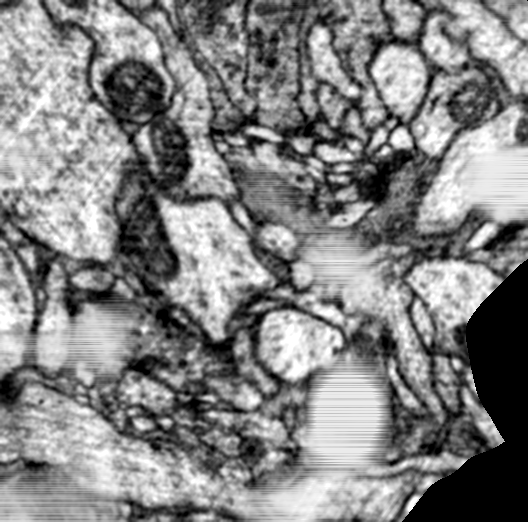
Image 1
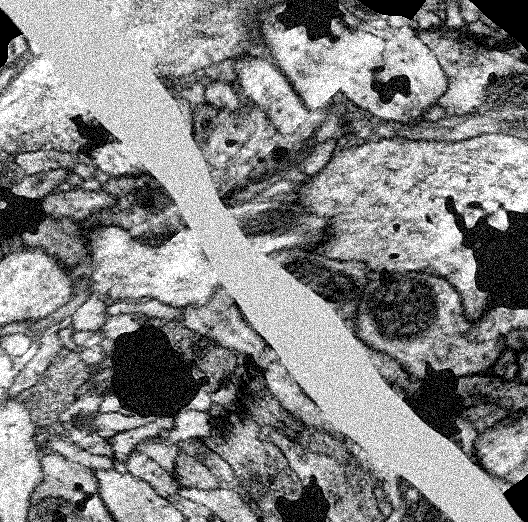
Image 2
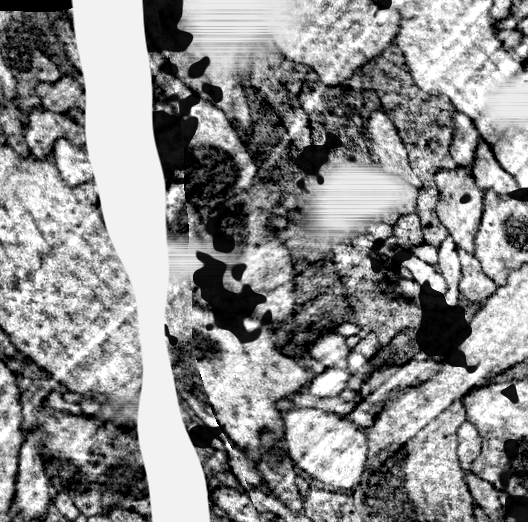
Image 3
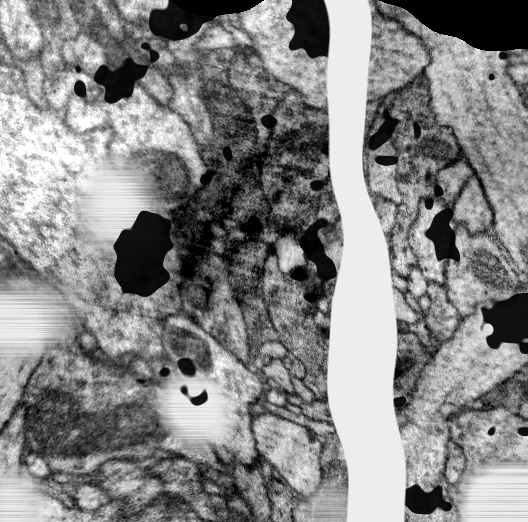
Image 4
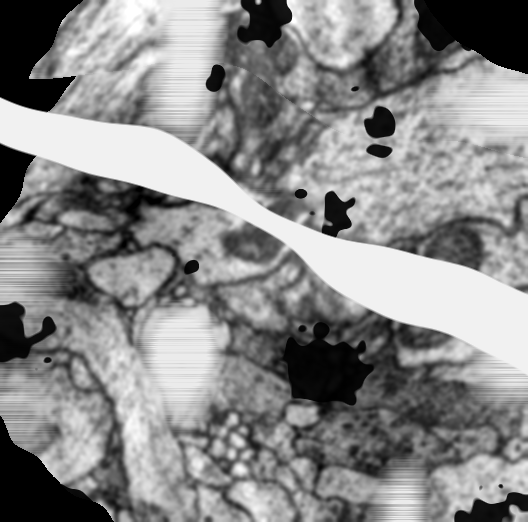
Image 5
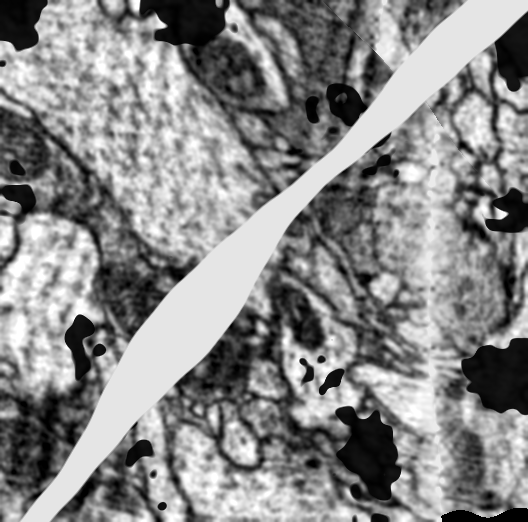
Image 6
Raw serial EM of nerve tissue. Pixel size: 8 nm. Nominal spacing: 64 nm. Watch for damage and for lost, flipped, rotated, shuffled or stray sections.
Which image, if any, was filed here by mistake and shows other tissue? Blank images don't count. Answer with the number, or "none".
none

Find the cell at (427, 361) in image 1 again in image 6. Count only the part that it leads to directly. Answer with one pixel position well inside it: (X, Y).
(497, 456)

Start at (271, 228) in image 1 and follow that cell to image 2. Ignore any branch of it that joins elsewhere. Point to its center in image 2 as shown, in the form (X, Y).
(121, 327)

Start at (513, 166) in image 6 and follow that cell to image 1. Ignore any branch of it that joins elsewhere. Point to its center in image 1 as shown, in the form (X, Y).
(459, 102)

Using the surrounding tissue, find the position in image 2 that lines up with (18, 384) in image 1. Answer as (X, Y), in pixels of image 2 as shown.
(265, 38)

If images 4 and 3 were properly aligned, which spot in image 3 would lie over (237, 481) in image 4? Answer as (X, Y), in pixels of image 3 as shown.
(267, 489)

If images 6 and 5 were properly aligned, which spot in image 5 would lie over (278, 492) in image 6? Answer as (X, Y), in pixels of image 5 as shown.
(109, 95)

